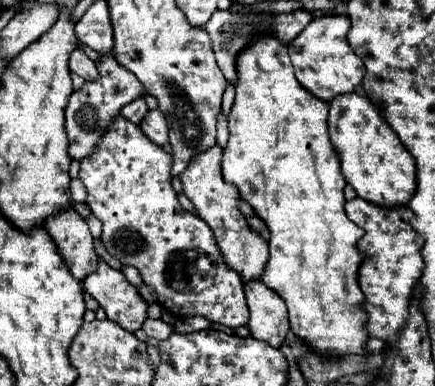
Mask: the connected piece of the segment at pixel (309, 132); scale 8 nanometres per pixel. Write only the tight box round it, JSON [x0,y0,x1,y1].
[222,36,368,358]

